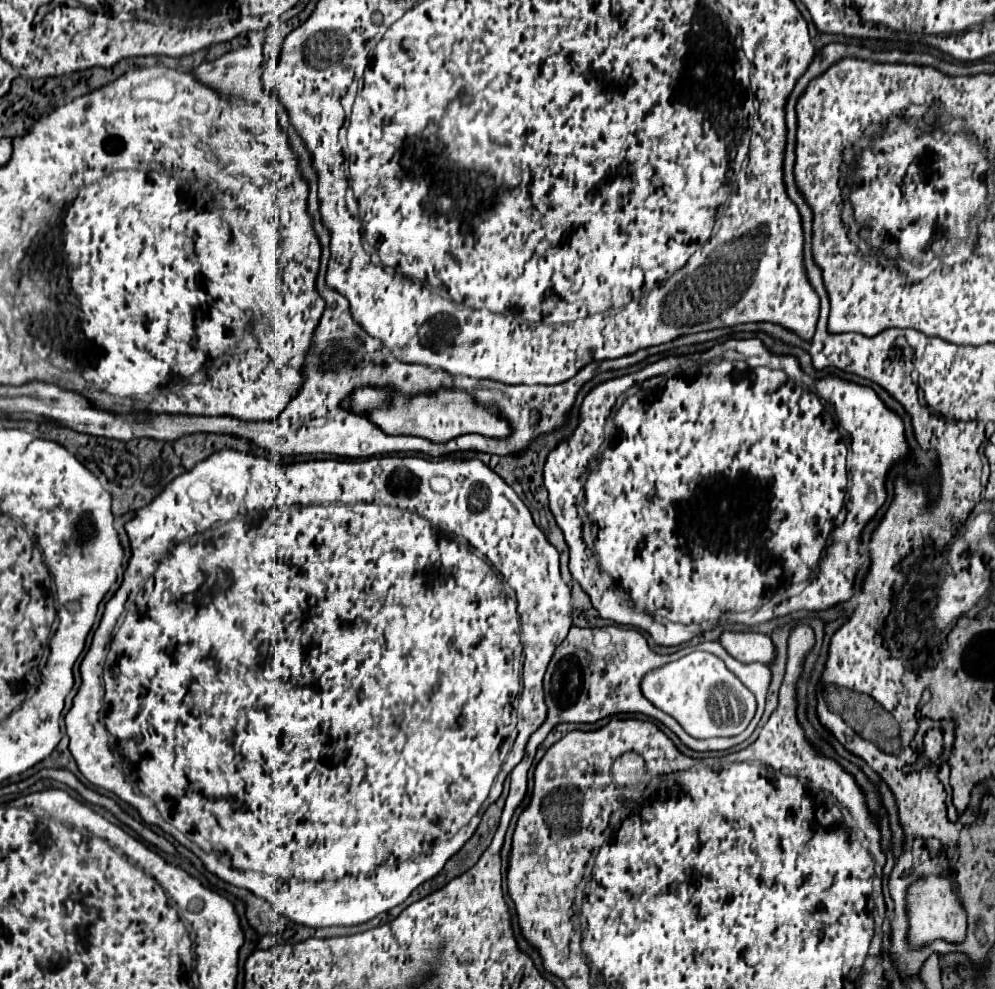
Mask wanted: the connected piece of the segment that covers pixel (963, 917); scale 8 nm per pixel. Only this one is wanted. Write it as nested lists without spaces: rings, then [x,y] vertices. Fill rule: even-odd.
[[[941,874],[941,876],[923,876],[917,878],[911,886],[909,892],[905,894],[907,900],[907,914],[909,914],[909,946],[911,948],[923,948],[929,946],[935,940],[945,940],[951,944],[961,944],[965,942],[965,932],[967,932],[967,912],[959,900],[957,886],[951,886],[951,876]],[[935,922],[961,922],[961,924],[935,924]]]

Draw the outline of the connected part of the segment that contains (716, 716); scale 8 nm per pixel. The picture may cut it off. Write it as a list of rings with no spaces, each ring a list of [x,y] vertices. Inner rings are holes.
[[[691,652],[675,662],[647,672],[641,680],[641,692],[651,704],[673,716],[689,736],[699,740],[737,736],[749,726],[755,714],[755,696],[733,672],[725,668],[723,660],[707,652]]]

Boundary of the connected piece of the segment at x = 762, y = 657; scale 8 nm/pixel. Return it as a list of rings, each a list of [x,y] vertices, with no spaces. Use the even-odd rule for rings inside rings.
[[[723,632],[719,636],[721,646],[739,662],[769,664],[775,658],[773,642],[767,634],[759,632]]]

